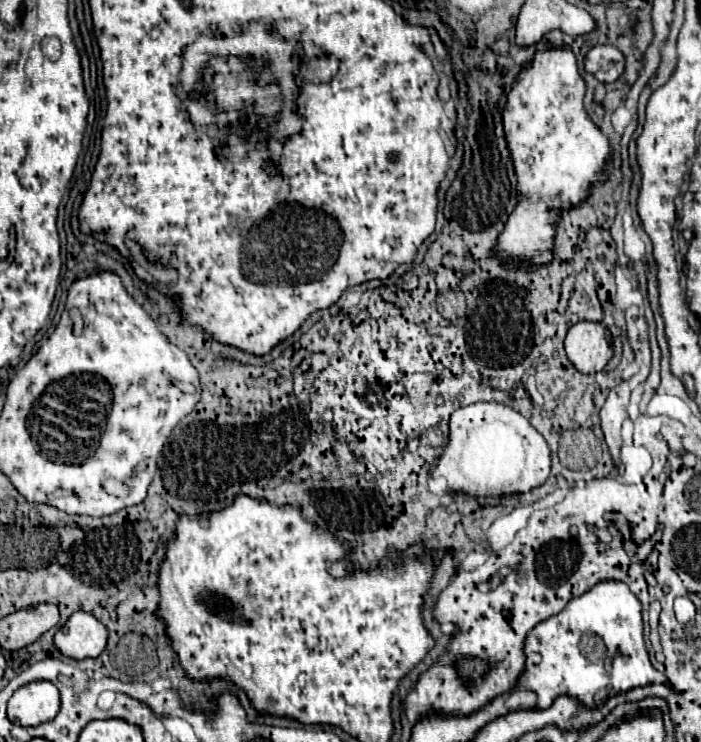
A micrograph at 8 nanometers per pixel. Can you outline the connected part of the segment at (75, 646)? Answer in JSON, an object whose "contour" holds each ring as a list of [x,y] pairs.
{"contour":[[[74,612],[56,632],[54,644],[68,658],[94,658],[102,654],[108,642],[108,628],[86,612]]]}

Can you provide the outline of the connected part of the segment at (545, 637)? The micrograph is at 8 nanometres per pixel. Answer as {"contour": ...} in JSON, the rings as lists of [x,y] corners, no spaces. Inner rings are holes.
{"contour":[[[618,580],[598,582],[598,584],[596,584],[594,588],[590,588],[586,594],[582,594],[582,596],[578,596],[578,598],[572,598],[572,600],[568,602],[568,606],[566,606],[560,614],[556,614],[556,616],[552,616],[552,618],[548,618],[548,620],[544,620],[544,622],[540,622],[540,624],[536,624],[536,626],[528,632],[526,642],[524,642],[526,664],[524,664],[524,670],[522,670],[522,674],[520,674],[520,680],[516,682],[516,688],[522,684],[520,688],[526,688],[526,690],[536,692],[536,708],[548,708],[548,706],[554,702],[554,698],[556,698],[556,696],[562,696],[562,694],[580,698],[586,706],[596,706],[594,702],[596,702],[596,696],[598,696],[598,694],[612,694],[612,696],[614,696],[614,694],[626,692],[626,690],[630,690],[630,688],[634,688],[634,686],[646,686],[646,684],[652,684],[652,682],[668,684],[668,682],[666,682],[666,676],[664,676],[662,672],[658,672],[656,668],[652,668],[652,664],[650,664],[650,660],[648,660],[648,652],[646,652],[646,646],[644,646],[644,638],[642,638],[642,612],[640,612],[640,610],[642,610],[642,608],[640,608],[638,598],[632,594],[632,590],[630,590],[624,582],[618,582]]]}

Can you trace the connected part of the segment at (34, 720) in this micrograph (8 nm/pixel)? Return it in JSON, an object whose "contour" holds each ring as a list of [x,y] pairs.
{"contour":[[[48,680],[20,686],[8,700],[8,718],[20,726],[38,726],[52,720],[60,710],[60,692]]]}

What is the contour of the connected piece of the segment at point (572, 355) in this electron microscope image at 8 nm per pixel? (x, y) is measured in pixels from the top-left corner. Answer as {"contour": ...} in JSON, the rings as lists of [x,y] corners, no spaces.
{"contour":[[[600,322],[574,324],[564,340],[570,362],[582,374],[600,372],[612,358],[612,334]]]}

